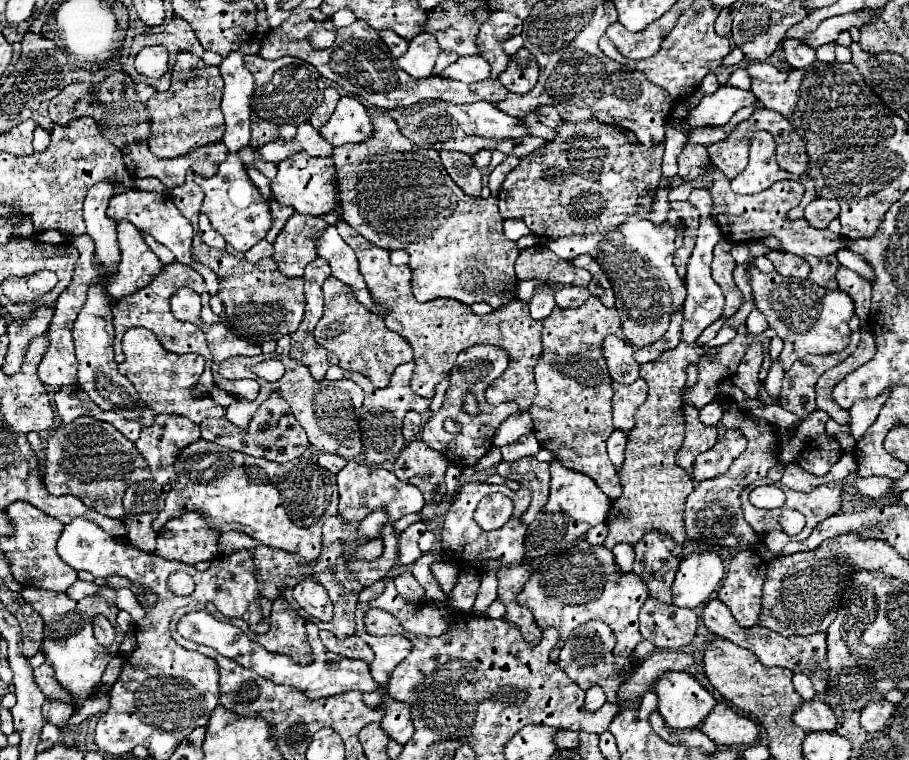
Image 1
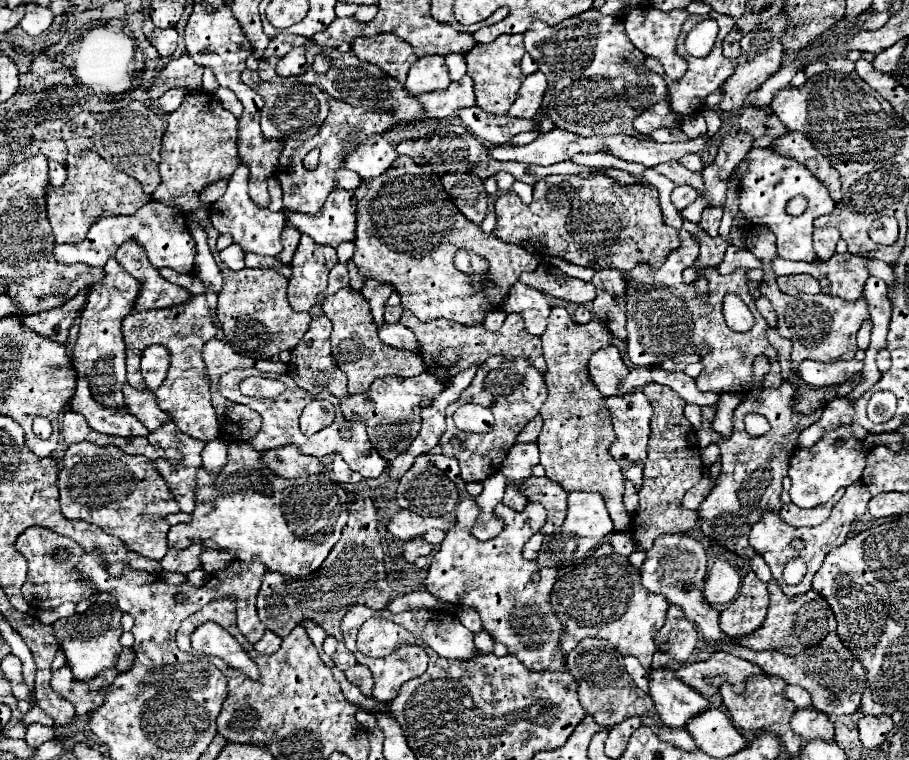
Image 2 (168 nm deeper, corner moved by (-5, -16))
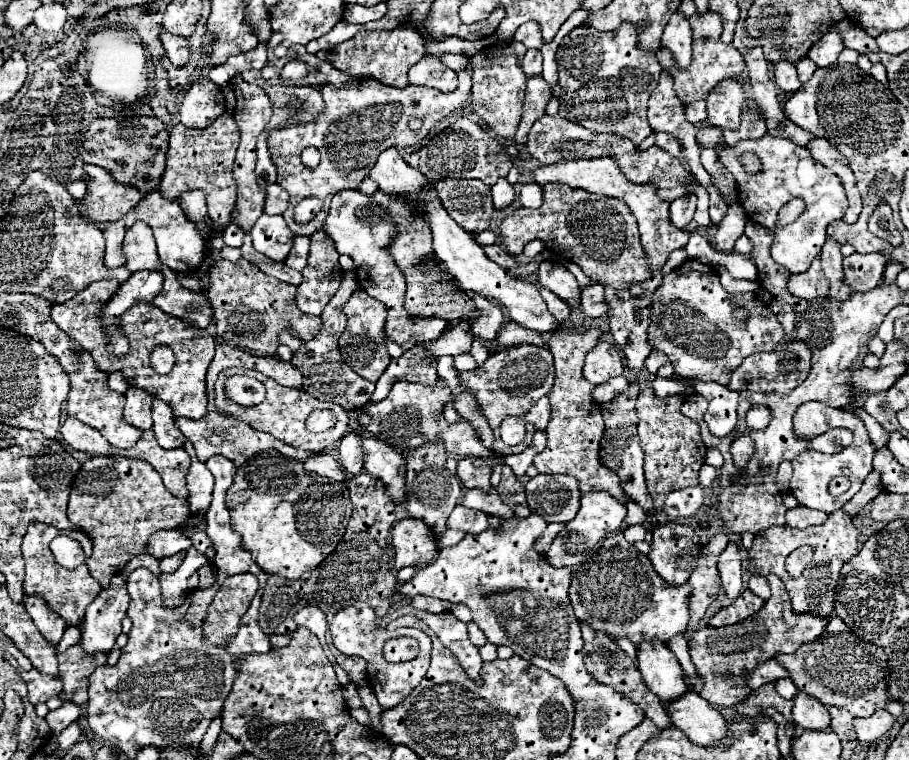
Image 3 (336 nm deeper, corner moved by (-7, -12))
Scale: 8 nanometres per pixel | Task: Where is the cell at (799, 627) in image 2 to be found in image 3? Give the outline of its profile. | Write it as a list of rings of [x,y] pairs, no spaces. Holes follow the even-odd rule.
[[[768,576],[768,584],[772,588],[772,596],[754,616],[724,628],[702,626],[688,638],[692,664],[696,674],[704,680],[700,696],[714,706],[736,706],[746,700],[752,690],[746,688],[744,672],[752,672],[756,666],[774,658],[776,654],[796,652],[802,644],[816,640],[828,622],[818,616],[794,616],[782,580],[778,576]],[[724,674],[728,674],[732,682],[728,682]]]

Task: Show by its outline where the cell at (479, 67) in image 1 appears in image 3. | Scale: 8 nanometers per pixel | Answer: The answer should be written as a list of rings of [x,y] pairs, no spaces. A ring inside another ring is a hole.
[[[466,66],[458,74],[458,90],[444,94],[434,88],[390,88],[376,80],[366,80],[358,86],[342,86],[336,88],[332,84],[320,86],[320,94],[324,98],[324,110],[310,122],[288,122],[284,128],[272,130],[268,136],[268,152],[278,172],[278,184],[290,194],[290,202],[286,212],[282,214],[288,228],[296,236],[312,236],[320,230],[328,216],[328,206],[334,194],[340,190],[352,188],[358,190],[360,182],[370,174],[378,156],[388,148],[416,148],[428,136],[428,132],[436,126],[438,120],[446,118],[450,112],[458,110],[468,98],[472,88],[472,66]],[[418,116],[424,120],[420,132],[412,132],[408,128],[408,118]],[[314,146],[320,150],[322,158],[316,168],[304,168],[300,154],[304,148]],[[300,198],[320,198],[324,200],[324,210],[310,224],[296,224],[292,212]]]

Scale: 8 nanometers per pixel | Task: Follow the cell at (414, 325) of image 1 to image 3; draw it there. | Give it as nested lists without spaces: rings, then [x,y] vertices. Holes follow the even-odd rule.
[[[510,322],[508,326],[504,326],[498,334],[498,338],[492,342],[498,348],[504,348],[504,346],[518,346],[518,344],[536,344],[536,346],[544,346],[544,340],[538,332],[534,330],[526,330],[522,328],[520,324],[516,322]]]

